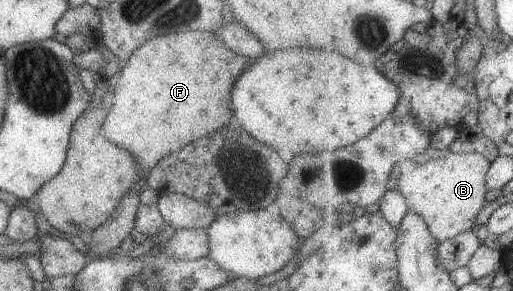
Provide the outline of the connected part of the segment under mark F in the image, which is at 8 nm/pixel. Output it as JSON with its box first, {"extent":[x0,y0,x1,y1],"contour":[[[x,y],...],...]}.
{"extent":[82,31,248,256],"contour":[[[187,31],[168,36],[156,36],[146,40],[137,47],[132,55],[123,64],[119,71],[120,78],[114,88],[114,102],[104,118],[101,127],[101,136],[116,147],[128,152],[135,161],[139,171],[139,179],[118,200],[116,209],[108,220],[92,232],[91,240],[82,247],[83,251],[91,251],[95,255],[106,256],[108,251],[117,250],[122,240],[134,229],[134,218],[141,204],[139,195],[146,187],[149,171],[168,154],[181,150],[186,144],[195,142],[201,137],[207,136],[212,130],[218,130],[228,124],[230,114],[230,88],[234,84],[234,78],[248,68],[248,62],[244,62],[244,56],[238,56],[234,52],[224,48],[214,33],[209,31]]]}

